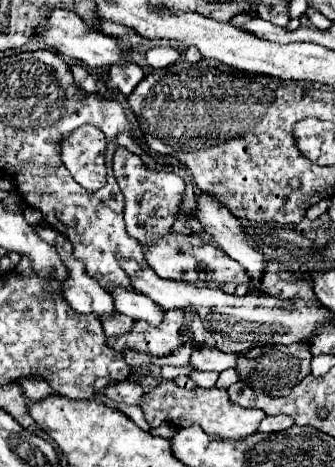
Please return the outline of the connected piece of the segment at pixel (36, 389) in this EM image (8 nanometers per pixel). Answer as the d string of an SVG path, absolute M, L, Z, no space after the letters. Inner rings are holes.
M26 378L26 380L20 382L20 386L24 388L24 392L26 392L26 396L28 396L30 400L44 400L44 398L56 394L56 392L48 386L48 382L46 382L46 380L40 380L40 378L34 378L34 380Z

